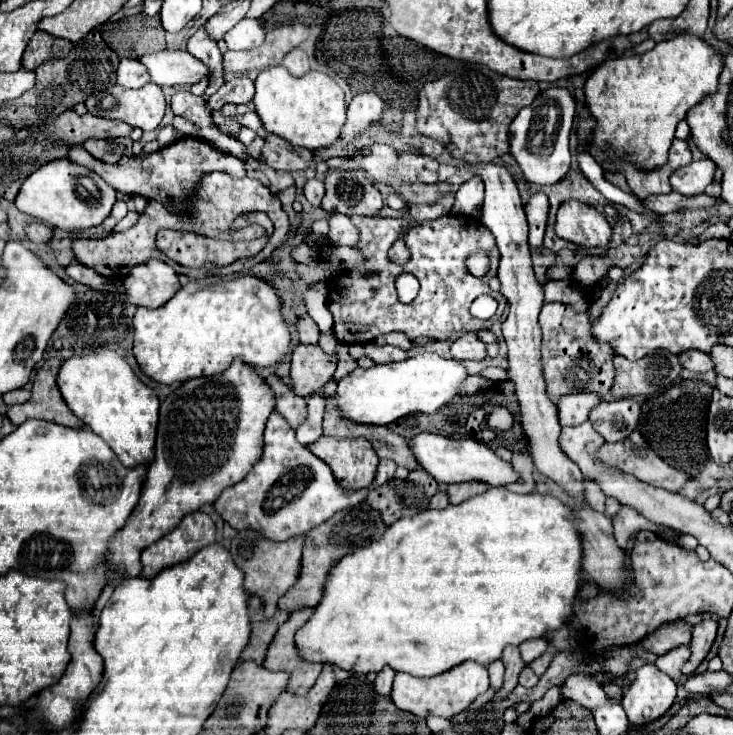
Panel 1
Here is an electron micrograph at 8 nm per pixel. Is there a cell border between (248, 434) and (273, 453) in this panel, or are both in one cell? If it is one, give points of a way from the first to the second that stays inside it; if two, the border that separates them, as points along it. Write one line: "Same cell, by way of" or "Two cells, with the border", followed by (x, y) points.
Two cells, with the border (213, 504), (226, 488), (243, 480), (256, 465), (256, 462), (260, 460), (263, 454), (265, 425), (268, 418), (275, 411)

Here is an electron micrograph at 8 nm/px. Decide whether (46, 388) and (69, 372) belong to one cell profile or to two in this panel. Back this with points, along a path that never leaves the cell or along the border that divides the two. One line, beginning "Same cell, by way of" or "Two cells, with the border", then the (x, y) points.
Two cells, with the border (63, 359), (57, 373), (56, 384), (68, 408), (84, 422), (85, 427)

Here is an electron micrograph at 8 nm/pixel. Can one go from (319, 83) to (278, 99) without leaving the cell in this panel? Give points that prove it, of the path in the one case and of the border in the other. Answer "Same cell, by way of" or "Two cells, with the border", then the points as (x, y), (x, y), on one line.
Same cell, by way of (298, 91)

